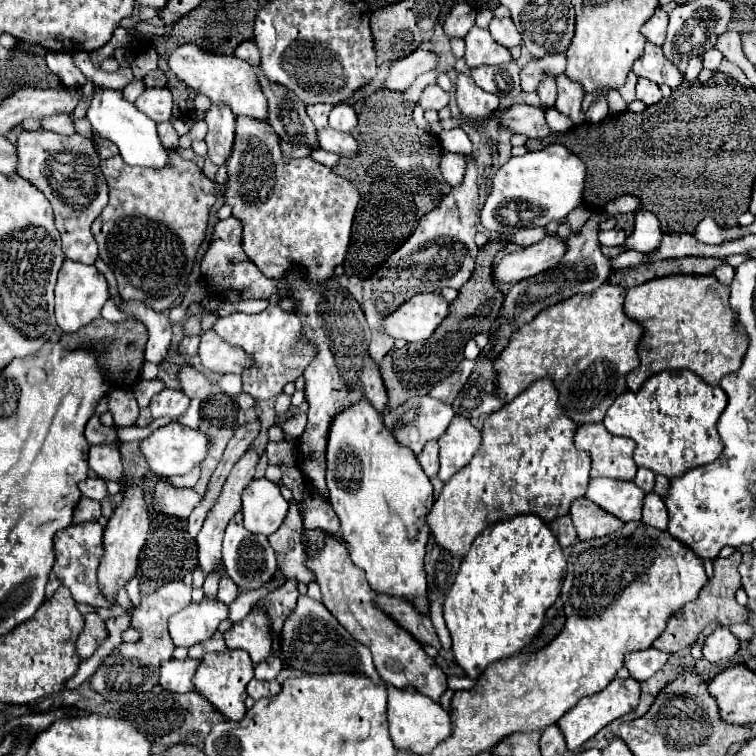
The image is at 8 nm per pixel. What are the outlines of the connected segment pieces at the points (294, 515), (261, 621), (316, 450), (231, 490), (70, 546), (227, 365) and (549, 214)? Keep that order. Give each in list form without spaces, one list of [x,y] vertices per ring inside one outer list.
[[[283,484],[280,491],[289,503],[288,514],[284,524],[268,536],[270,546],[278,552],[278,570],[286,578],[296,578],[302,584],[314,582],[314,572],[306,566],[306,554],[300,544],[300,532],[302,532],[302,518],[298,514],[298,505],[294,500],[292,492]]]
[[[258,610],[250,612],[244,620],[232,624],[232,628],[224,632],[224,642],[230,650],[246,650],[254,664],[262,662],[272,650],[270,622],[266,614]]]
[[[298,274],[290,276],[292,284],[296,284],[292,288],[292,296],[298,302],[296,308],[296,316],[302,316],[302,326],[304,326],[304,334],[318,346],[318,356],[314,358],[314,362],[304,370],[304,378],[306,378],[306,402],[308,402],[308,424],[306,430],[302,432],[302,436],[298,438],[296,446],[296,466],[298,470],[306,476],[306,480],[310,482],[310,486],[324,496],[326,502],[328,500],[328,492],[326,492],[326,436],[330,430],[330,424],[334,422],[334,416],[340,412],[340,408],[348,408],[350,404],[356,404],[358,400],[368,400],[380,414],[386,408],[386,388],[384,382],[380,378],[378,366],[370,360],[368,356],[368,342],[370,342],[370,330],[366,324],[366,318],[358,306],[358,302],[350,296],[350,292],[346,288],[342,288],[334,278],[328,280],[322,286],[310,286],[304,280],[300,280]]]
[[[248,450],[240,460],[238,464],[232,468],[230,476],[226,478],[224,486],[222,486],[222,492],[220,496],[216,498],[216,504],[210,508],[206,520],[204,520],[204,526],[196,538],[196,544],[198,544],[198,566],[202,568],[204,576],[212,576],[212,574],[220,574],[224,576],[224,568],[222,568],[222,540],[224,540],[224,530],[226,530],[226,524],[230,522],[230,518],[240,510],[240,504],[242,504],[242,492],[244,488],[254,480],[254,468],[256,468],[256,462],[258,462],[258,454],[254,450]]]
[[[98,522],[72,524],[70,528],[56,532],[56,536],[54,536],[56,562],[54,562],[54,568],[50,572],[50,580],[46,584],[46,596],[48,598],[56,592],[58,586],[66,586],[72,592],[72,598],[76,602],[86,602],[86,604],[92,604],[92,606],[110,608],[104,602],[104,596],[98,592],[98,586],[96,586],[96,568],[98,568],[100,558],[104,554],[102,534],[104,534],[104,528]]]
[[[206,330],[200,336],[198,356],[204,368],[218,374],[228,374],[228,372],[240,374],[250,364],[250,358],[244,354],[242,348],[226,344],[214,330]]]
[[[562,144],[510,158],[492,178],[492,192],[480,210],[480,222],[486,230],[510,236],[522,228],[546,226],[582,204],[584,176],[584,162]]]

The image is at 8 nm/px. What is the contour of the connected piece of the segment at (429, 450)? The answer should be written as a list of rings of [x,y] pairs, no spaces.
[[[432,440],[430,444],[424,446],[422,454],[418,456],[418,462],[420,462],[422,470],[424,470],[430,478],[434,478],[434,476],[438,474],[438,442],[436,442],[436,440]]]

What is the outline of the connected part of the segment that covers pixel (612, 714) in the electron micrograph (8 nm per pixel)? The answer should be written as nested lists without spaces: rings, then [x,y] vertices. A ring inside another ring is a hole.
[[[614,678],[602,692],[582,698],[578,702],[578,708],[572,708],[570,712],[566,712],[566,716],[562,716],[562,720],[558,720],[558,728],[564,734],[568,750],[580,748],[586,740],[590,740],[606,724],[610,724],[610,722],[622,718],[624,714],[628,714],[638,704],[638,698],[640,698],[640,684],[634,678],[628,678],[628,680]]]

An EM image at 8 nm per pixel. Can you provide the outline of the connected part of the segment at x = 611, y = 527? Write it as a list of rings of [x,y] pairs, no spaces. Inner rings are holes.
[[[578,498],[572,502],[570,516],[572,516],[572,522],[576,526],[580,540],[608,536],[624,526],[622,520],[606,514],[602,508],[598,508],[596,504],[592,504],[586,498]]]

